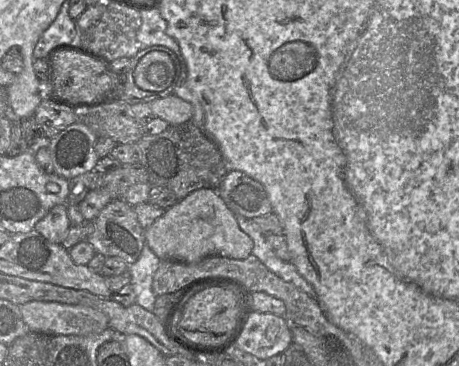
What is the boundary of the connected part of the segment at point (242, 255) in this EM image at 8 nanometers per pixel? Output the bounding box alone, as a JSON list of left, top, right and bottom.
[145,188,253,264]

